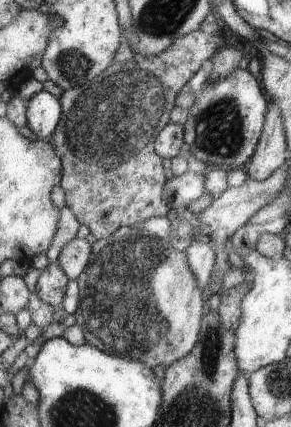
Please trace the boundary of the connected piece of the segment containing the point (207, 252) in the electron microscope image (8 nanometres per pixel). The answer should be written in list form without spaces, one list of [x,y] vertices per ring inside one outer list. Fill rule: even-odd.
[[[192,239],[184,249],[184,253],[188,255],[189,266],[192,267],[194,274],[197,275],[198,280],[201,282],[202,293],[205,294],[205,299],[208,301],[208,297],[210,297],[210,291],[208,291],[210,281],[208,280],[211,277],[216,261],[215,247]]]

